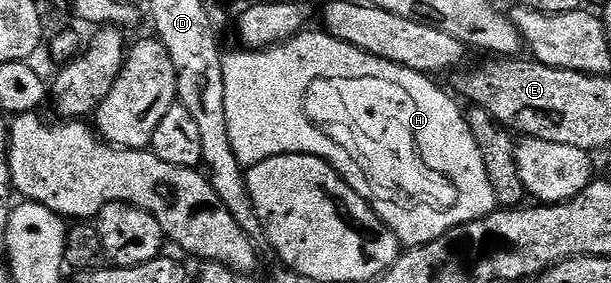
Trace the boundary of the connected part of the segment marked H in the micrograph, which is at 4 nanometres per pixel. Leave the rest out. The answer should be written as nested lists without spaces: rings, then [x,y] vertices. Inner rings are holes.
[[[303,31],[298,36],[283,41],[281,45],[271,45],[260,50],[242,47],[239,48],[239,53],[227,52],[223,56],[224,111],[228,115],[228,139],[232,139],[232,151],[236,151],[236,159],[243,167],[249,167],[260,163],[264,159],[272,159],[276,155],[284,155],[285,153],[307,153],[313,157],[321,158],[340,155],[336,159],[333,158],[334,169],[342,174],[342,177],[365,201],[370,203],[376,216],[394,232],[399,242],[406,247],[427,245],[436,239],[444,237],[447,231],[454,229],[458,225],[467,225],[470,221],[478,221],[482,217],[487,217],[489,213],[495,212],[496,202],[492,191],[492,183],[488,183],[488,171],[484,171],[484,159],[480,159],[476,139],[472,139],[472,131],[466,122],[466,113],[464,109],[461,109],[463,106],[449,92],[446,94],[434,82],[437,80],[431,79],[427,74],[406,69],[403,65],[397,65],[391,61],[368,55],[348,43],[337,41],[335,37],[330,36],[325,31],[319,31],[319,33],[310,32]],[[311,101],[322,104],[326,109],[316,111],[310,109]],[[345,105],[346,113],[338,113],[338,109],[344,108]],[[422,181],[424,183],[428,181],[428,185],[434,189],[434,191],[430,191],[432,197],[428,197],[428,193],[426,195],[422,193],[422,191],[426,191],[424,187],[428,187],[428,185],[422,185]],[[442,183],[448,183],[452,195],[442,195]]]

